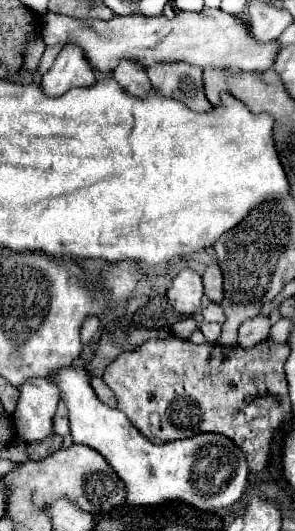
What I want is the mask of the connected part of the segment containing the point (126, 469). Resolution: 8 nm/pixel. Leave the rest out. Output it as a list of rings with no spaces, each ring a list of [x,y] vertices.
[[[84,366],[56,370],[50,380],[58,386],[60,400],[68,408],[74,444],[86,444],[104,454],[128,488],[128,504],[152,506],[166,500],[182,500],[200,510],[218,510],[232,506],[244,494],[248,484],[248,464],[244,452],[236,448],[230,438],[222,434],[198,434],[194,438],[152,444],[132,426],[128,416],[98,400]]]

